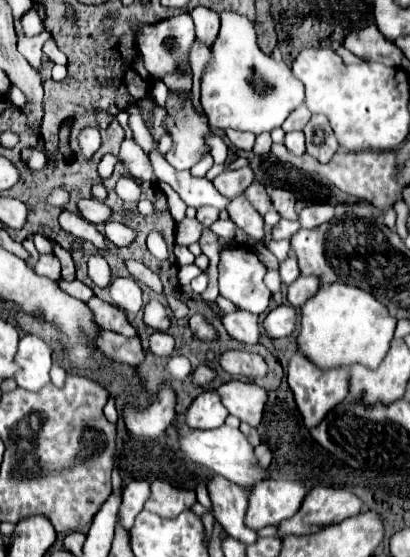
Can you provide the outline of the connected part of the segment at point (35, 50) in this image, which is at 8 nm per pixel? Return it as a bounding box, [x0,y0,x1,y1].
[17,30,54,72]

